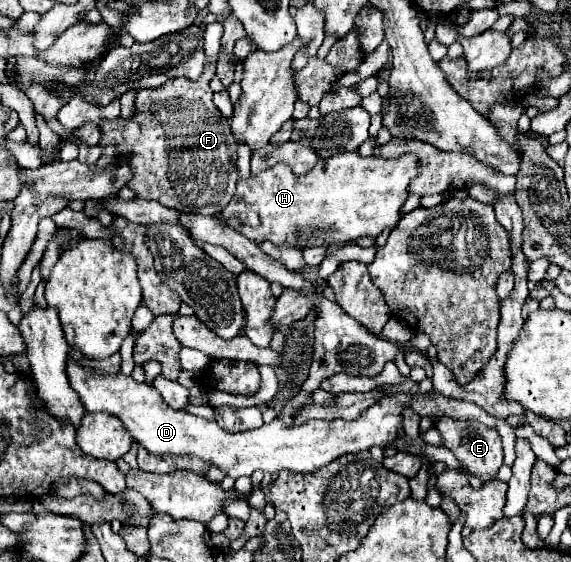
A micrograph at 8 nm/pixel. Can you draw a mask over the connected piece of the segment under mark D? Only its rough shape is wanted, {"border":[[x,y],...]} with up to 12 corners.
{"border":[[68,362],[88,412],[152,456],[198,456],[234,480],[312,472],[400,438],[408,394],[344,422],[226,432],[146,382]]}

